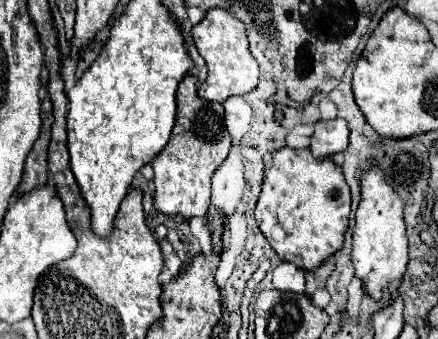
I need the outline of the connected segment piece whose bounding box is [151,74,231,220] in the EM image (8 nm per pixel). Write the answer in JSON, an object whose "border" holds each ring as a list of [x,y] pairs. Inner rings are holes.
{"border":[[[187,74],[177,88],[177,120],[171,140],[153,160],[155,208],[163,214],[181,214],[185,220],[205,216],[211,198],[211,176],[231,150],[231,136],[223,122],[223,106],[199,100],[199,80]]]}

